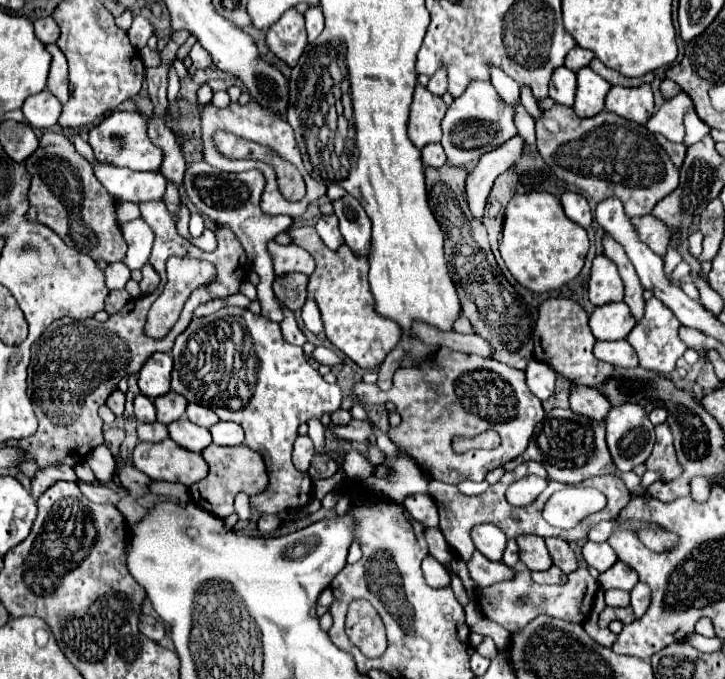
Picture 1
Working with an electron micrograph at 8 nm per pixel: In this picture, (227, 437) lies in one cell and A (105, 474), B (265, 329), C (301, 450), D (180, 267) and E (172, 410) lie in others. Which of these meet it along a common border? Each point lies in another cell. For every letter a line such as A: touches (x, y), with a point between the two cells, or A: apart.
A: apart
B: touches (237, 424)
C: apart
D: apart
E: apart

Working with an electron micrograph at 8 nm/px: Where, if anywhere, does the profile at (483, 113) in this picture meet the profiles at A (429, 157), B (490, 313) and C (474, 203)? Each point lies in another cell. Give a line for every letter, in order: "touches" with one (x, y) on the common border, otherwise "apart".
A: touches (444, 151)
B: touches (455, 166)
C: touches (497, 147)

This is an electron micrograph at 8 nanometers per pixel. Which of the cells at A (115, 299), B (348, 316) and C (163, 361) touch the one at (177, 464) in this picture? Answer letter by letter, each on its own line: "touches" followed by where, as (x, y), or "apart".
A: apart
B: apart
C: apart

